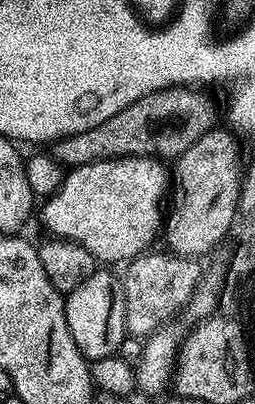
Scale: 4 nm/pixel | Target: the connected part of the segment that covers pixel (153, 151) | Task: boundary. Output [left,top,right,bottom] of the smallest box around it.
[51,87,215,170]

